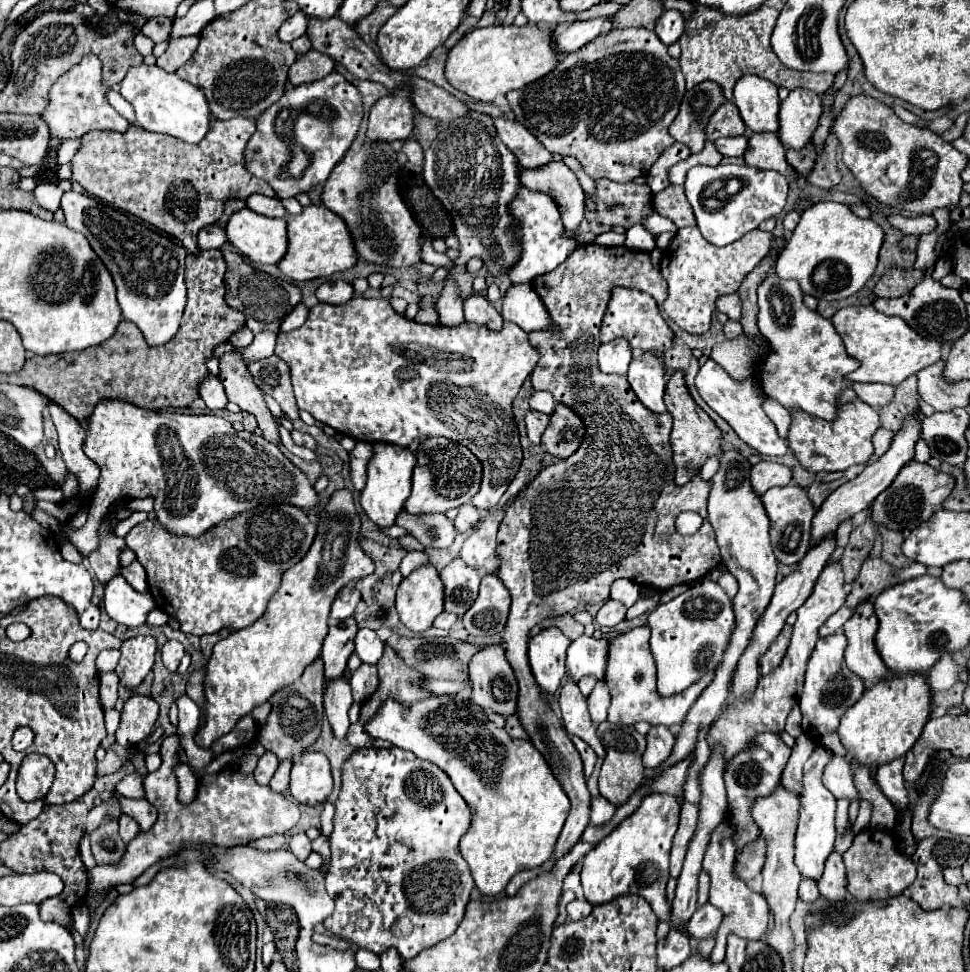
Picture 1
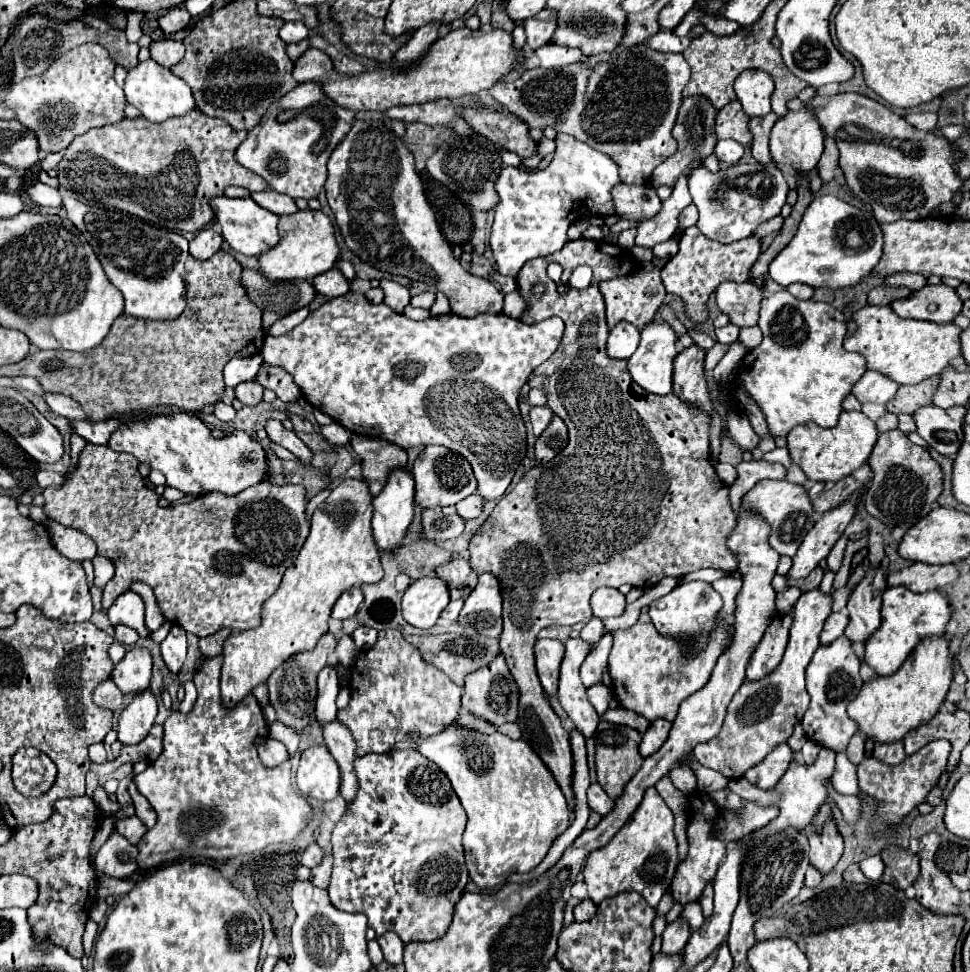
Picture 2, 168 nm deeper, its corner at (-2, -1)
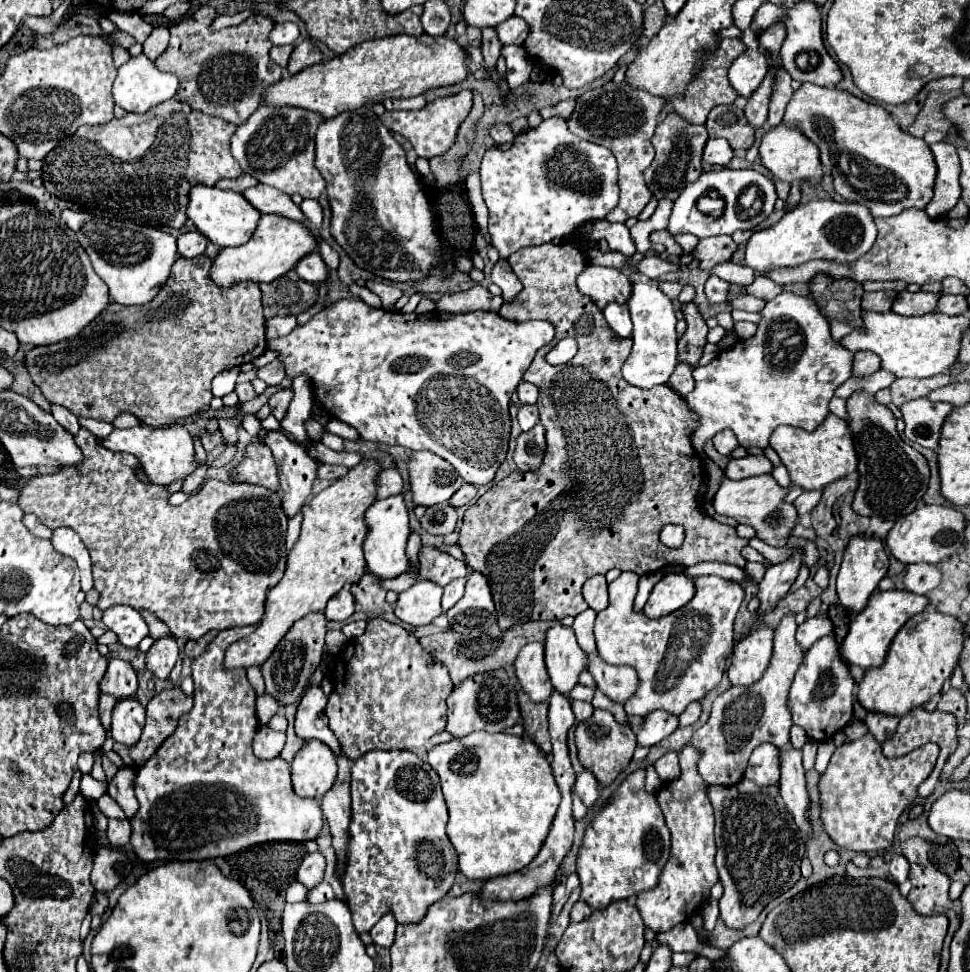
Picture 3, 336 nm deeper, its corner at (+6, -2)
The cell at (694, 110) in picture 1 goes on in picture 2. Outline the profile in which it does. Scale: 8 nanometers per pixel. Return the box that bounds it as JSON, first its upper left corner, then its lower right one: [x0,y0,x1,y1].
[652,96,718,188]

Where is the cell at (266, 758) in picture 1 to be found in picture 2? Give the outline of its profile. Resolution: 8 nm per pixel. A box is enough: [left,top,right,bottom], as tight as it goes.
[258,738,290,766]

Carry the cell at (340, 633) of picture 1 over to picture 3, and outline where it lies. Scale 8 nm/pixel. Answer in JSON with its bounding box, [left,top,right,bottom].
[296,685,342,755]

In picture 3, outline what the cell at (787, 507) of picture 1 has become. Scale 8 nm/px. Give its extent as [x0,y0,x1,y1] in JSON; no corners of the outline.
[714,475,798,547]

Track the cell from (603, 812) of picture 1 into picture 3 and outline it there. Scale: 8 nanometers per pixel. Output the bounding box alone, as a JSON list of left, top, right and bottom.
[574,769,598,807]

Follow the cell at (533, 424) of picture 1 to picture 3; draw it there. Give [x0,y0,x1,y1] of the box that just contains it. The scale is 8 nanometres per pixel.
[518,405,538,431]

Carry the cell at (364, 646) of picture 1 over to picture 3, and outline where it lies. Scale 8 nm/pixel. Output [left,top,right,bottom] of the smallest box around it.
[342,621,366,639]

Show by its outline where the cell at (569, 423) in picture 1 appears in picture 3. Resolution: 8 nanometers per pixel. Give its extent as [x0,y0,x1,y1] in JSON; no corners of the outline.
[514,423,546,471]

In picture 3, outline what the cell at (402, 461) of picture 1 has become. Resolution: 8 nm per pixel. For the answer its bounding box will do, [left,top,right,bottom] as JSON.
[364,495,410,579]

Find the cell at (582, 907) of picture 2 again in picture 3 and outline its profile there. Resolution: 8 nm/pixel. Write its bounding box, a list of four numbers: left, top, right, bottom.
[570,899,592,921]

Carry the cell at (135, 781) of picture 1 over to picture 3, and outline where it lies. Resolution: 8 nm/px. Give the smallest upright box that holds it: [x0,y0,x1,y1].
[80,775,108,799]

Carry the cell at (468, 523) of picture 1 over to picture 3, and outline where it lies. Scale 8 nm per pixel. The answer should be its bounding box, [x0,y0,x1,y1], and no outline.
[450,483,476,507]

